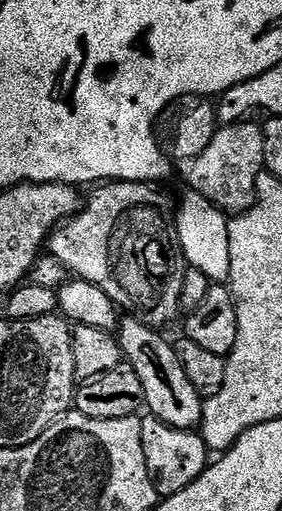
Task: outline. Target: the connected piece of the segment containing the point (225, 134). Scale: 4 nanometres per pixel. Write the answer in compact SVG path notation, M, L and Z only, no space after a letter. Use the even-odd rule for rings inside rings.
M246 119L241 123L222 125L212 139L212 143L208 143L204 155L189 162L189 188L193 192L204 195L208 203L212 203L227 215L247 213L258 197L256 183L259 175L264 172L265 164L264 135L261 124L253 125L250 119Z

